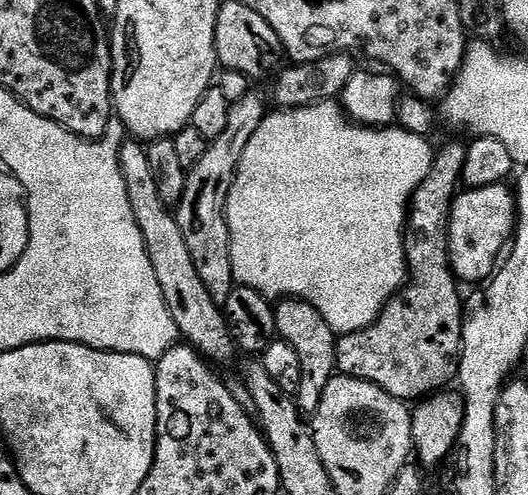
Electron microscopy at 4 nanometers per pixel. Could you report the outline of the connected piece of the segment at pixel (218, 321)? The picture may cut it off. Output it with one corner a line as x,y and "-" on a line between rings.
136,139
126,140
119,151
119,167
123,171
123,183
127,183
127,199
131,199
135,223
139,223
139,231
143,231
147,259
151,259
151,267
155,267
155,279
159,279
173,326
206,362
227,364
233,356
238,356
237,344
225,322
222,306
211,299
207,287
203,287
203,279
199,279
199,271
195,271
195,262
183,240
183,231
179,231
174,210
159,199
159,187
155,187
155,174
147,159
146,146

